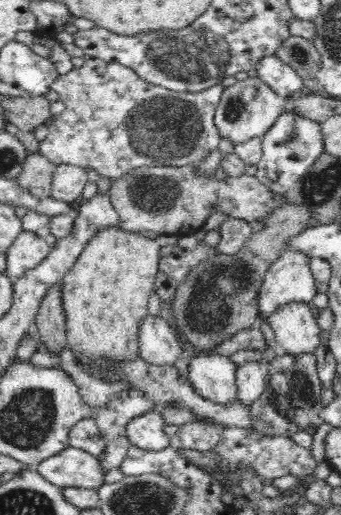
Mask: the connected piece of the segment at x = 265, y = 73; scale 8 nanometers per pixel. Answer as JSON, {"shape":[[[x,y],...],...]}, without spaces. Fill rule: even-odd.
{"shape":[[[276,54],[260,59],[255,70],[258,72],[258,80],[283,98],[291,99],[299,95],[304,87],[303,80],[294,69],[282,62]]]}

